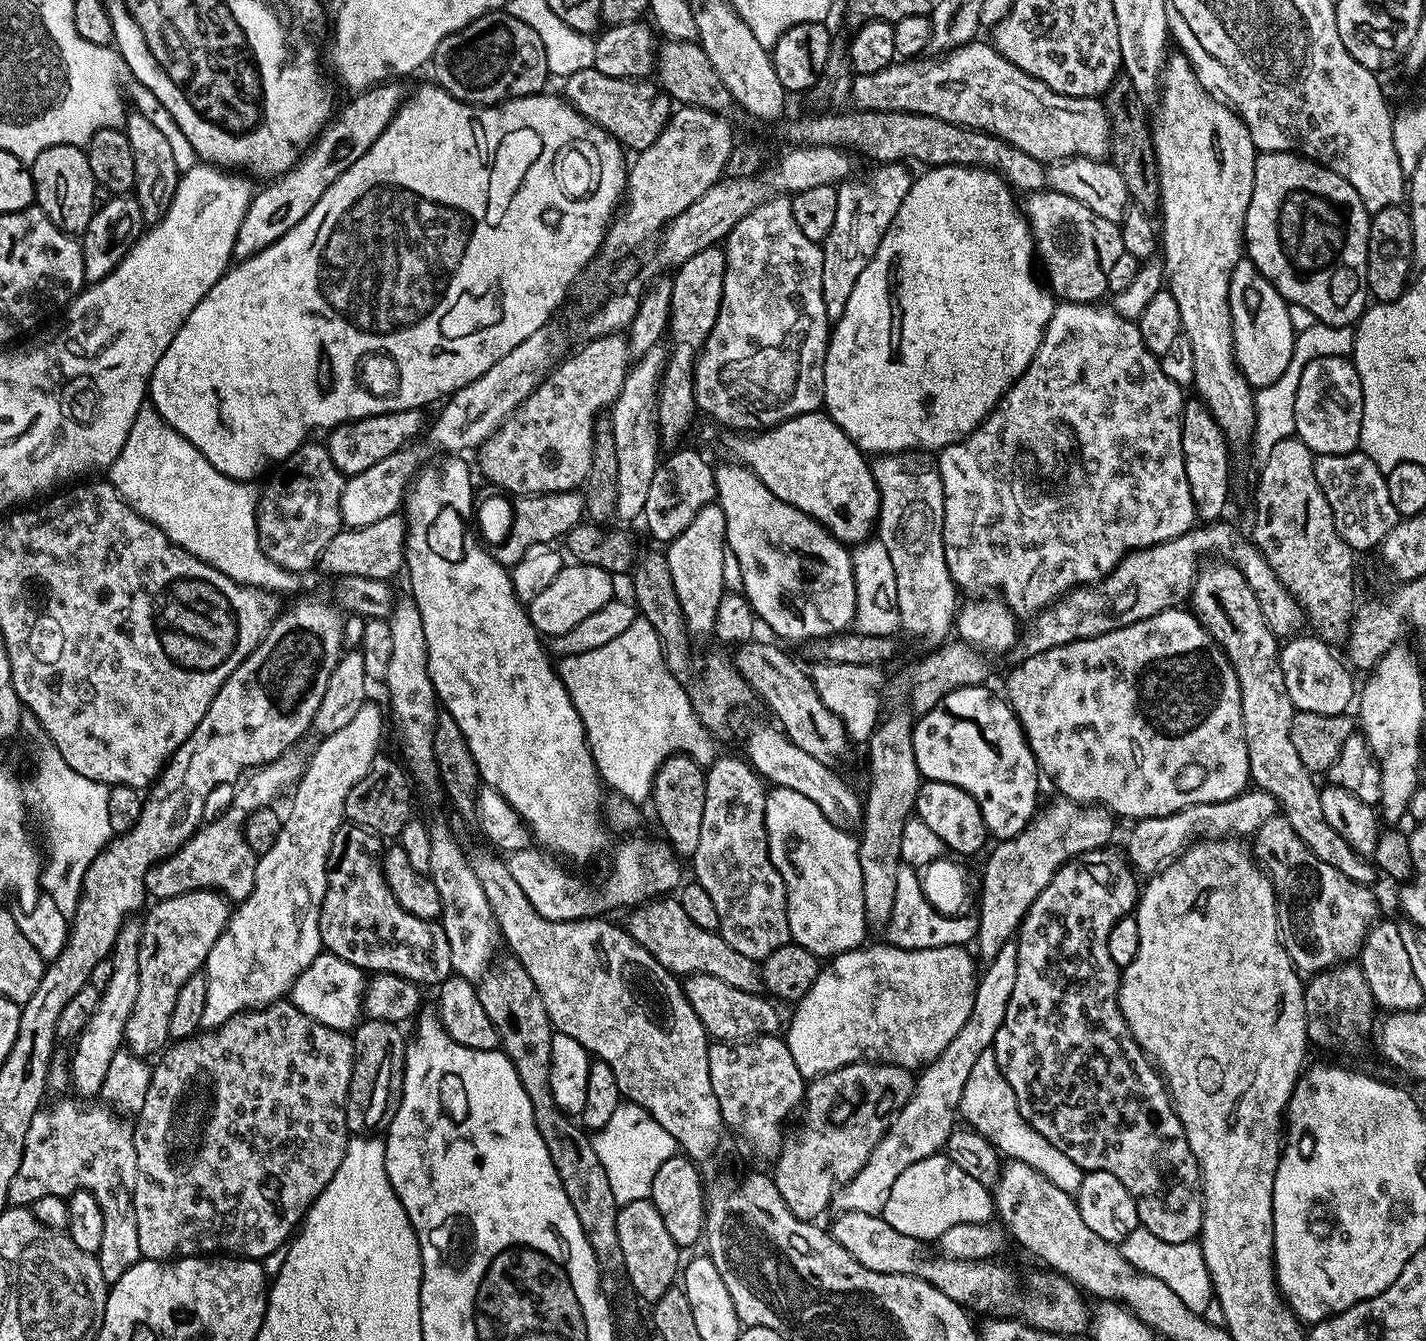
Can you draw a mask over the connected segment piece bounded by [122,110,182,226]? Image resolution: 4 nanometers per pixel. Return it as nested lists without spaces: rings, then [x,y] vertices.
[[[135,110],[127,113],[122,125],[122,131],[128,135],[130,151],[134,154],[134,195],[142,210],[145,225],[158,223],[170,210],[170,202],[174,202],[176,188],[182,183],[182,169],[178,163],[178,153],[170,146],[166,134],[150,122],[141,112]]]

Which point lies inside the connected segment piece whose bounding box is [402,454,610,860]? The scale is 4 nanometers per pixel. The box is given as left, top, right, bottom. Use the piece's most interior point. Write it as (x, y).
(489, 671)

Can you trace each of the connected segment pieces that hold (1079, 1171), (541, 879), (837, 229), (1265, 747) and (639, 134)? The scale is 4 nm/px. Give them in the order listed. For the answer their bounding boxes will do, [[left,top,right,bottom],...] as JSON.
[[959,1047,1085,1194],[506,842,682,921],[822,163,913,322],[1190,562,1378,885],[563,67,674,154]]

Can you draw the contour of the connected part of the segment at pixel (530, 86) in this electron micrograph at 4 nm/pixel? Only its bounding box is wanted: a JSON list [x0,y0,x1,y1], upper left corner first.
[430,10,550,106]

